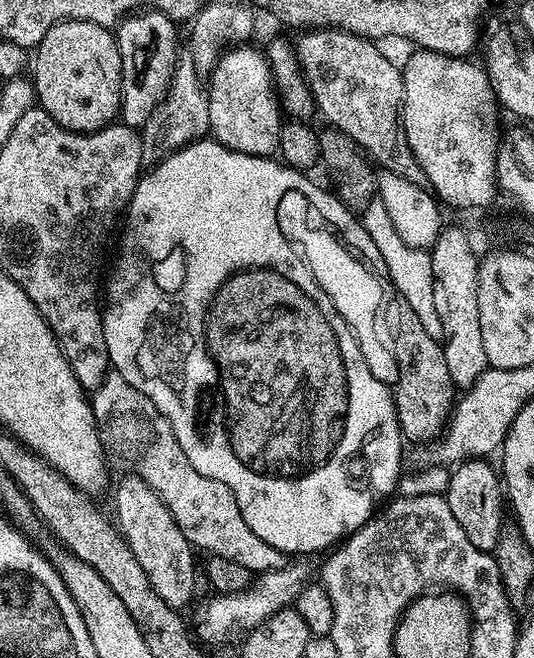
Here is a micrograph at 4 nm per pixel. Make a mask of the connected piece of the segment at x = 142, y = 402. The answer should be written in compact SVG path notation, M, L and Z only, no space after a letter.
M109 374L102 382L102 386L91 393L90 403L92 417L96 420L96 429L100 435L100 441L104 443L105 453L112 455L113 452L126 467L130 468L128 470L138 478L142 478L142 482L146 482L146 486L150 486L150 490L154 490L154 494L162 498L174 522L178 522L178 530L186 534L193 549L200 551L201 548L204 554L221 555L222 558L238 562L251 574L273 572L285 564L285 553L262 542L262 538L258 538L258 534L254 534L254 530L246 526L246 518L242 518L242 510L238 510L238 502L232 491L222 482L214 478L206 478L198 474L198 470L194 470L194 466L190 464L190 458L186 458L182 446L178 444L172 423L166 419L163 412L158 410L158 406L154 406L154 402L150 402L150 398L146 398L146 394L142 394L142 390L134 390L134 386L126 382L126 378Z

